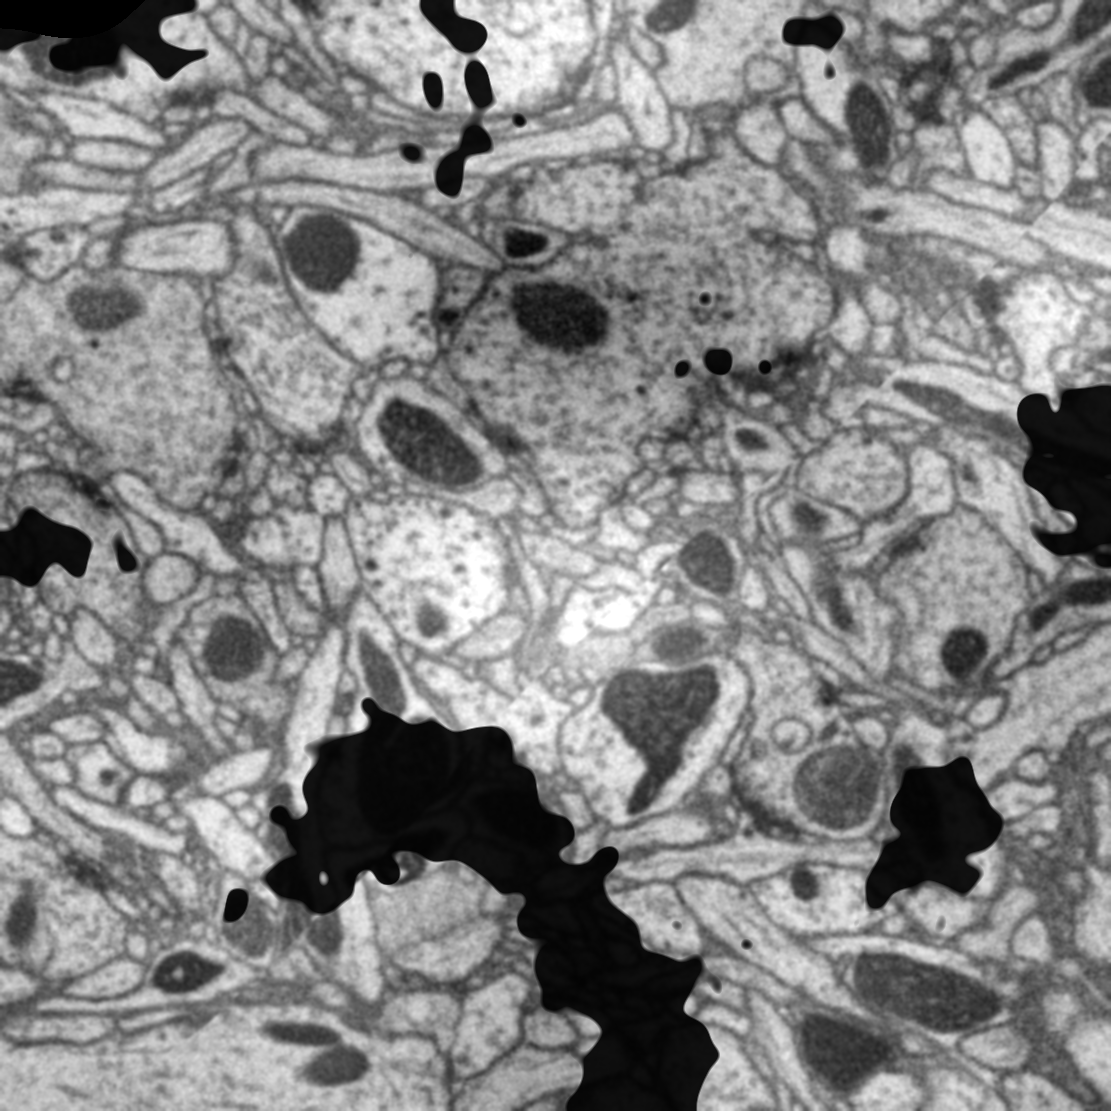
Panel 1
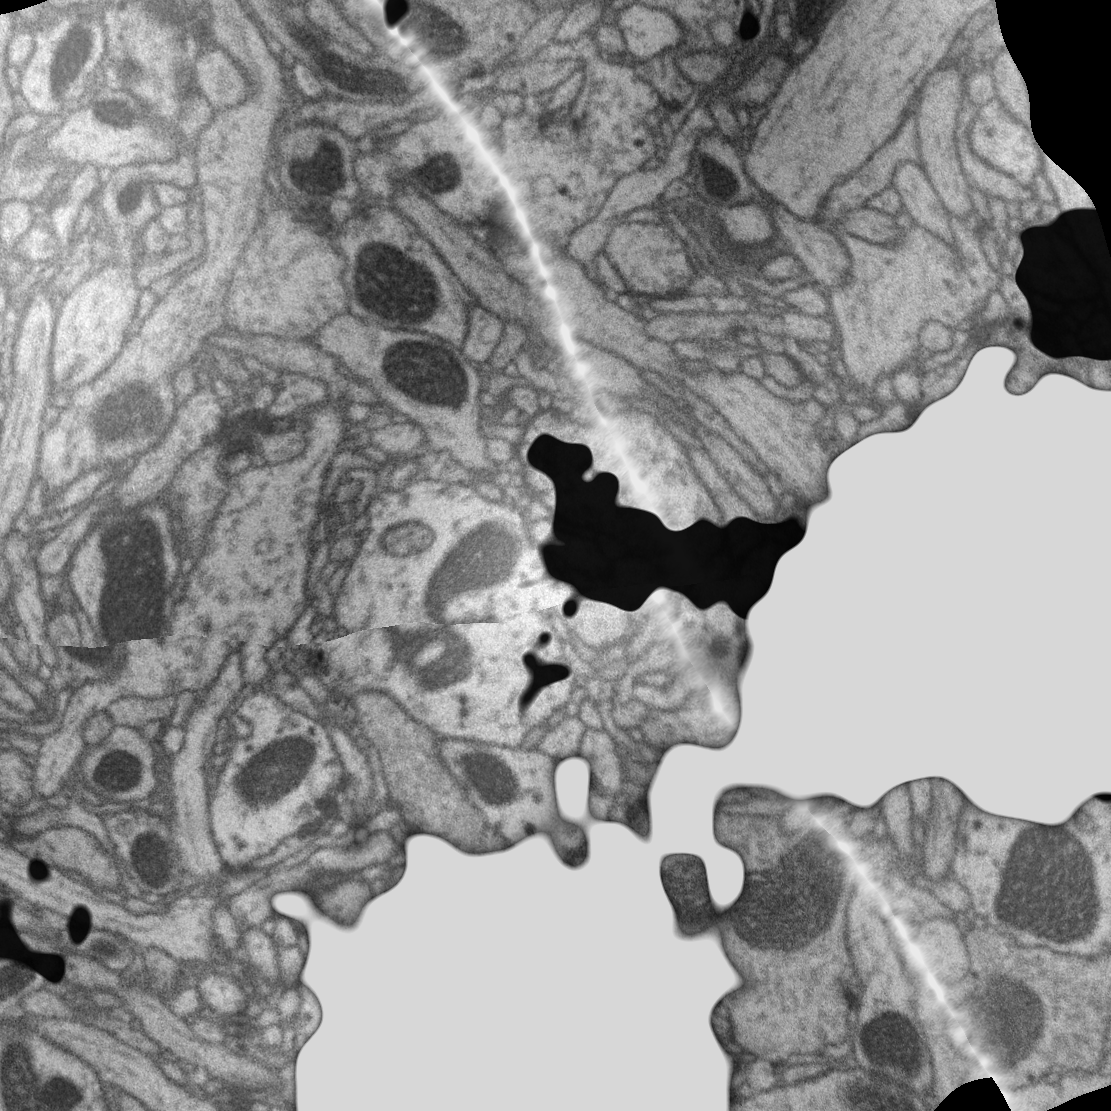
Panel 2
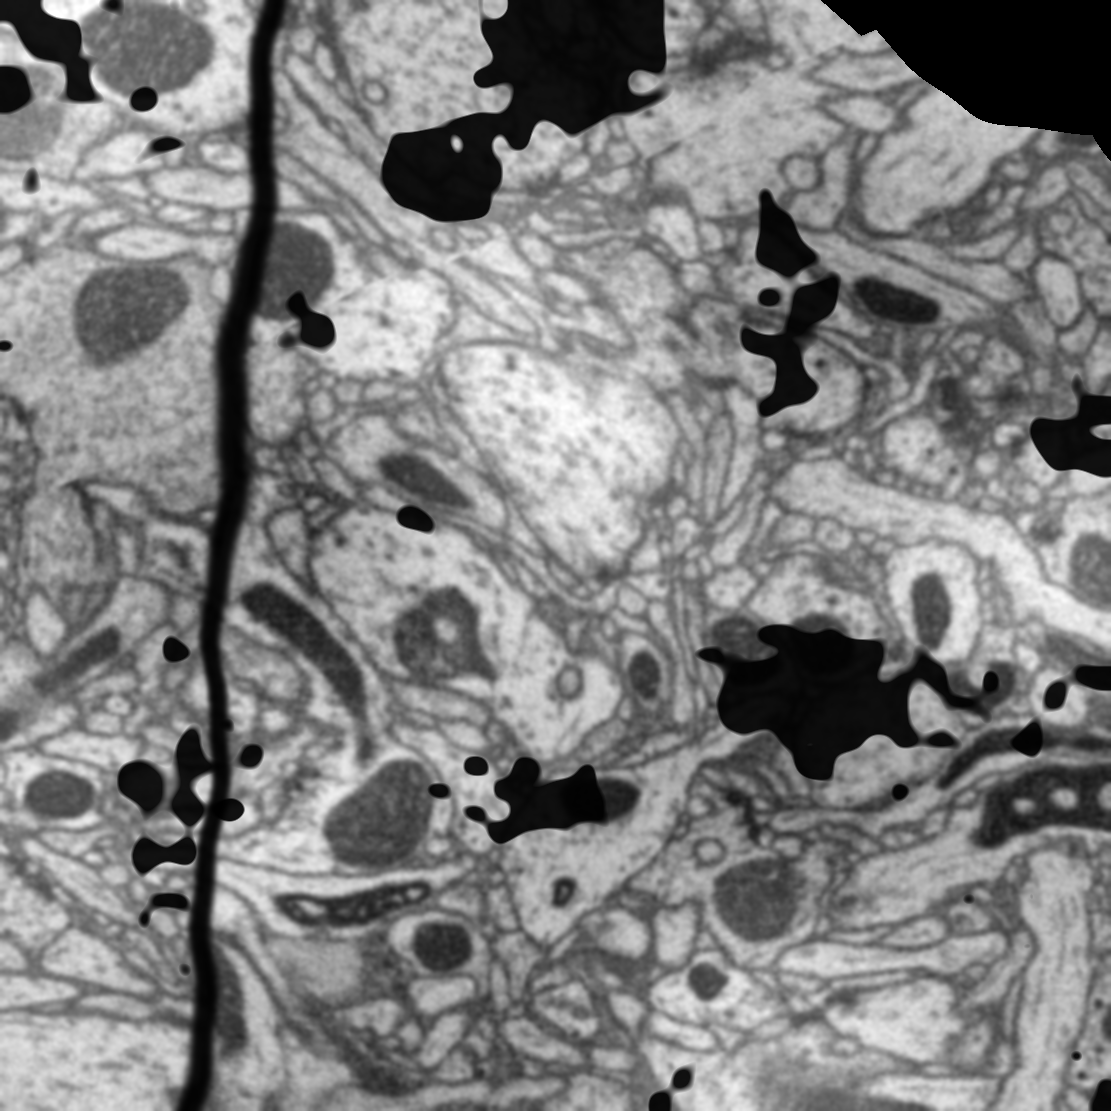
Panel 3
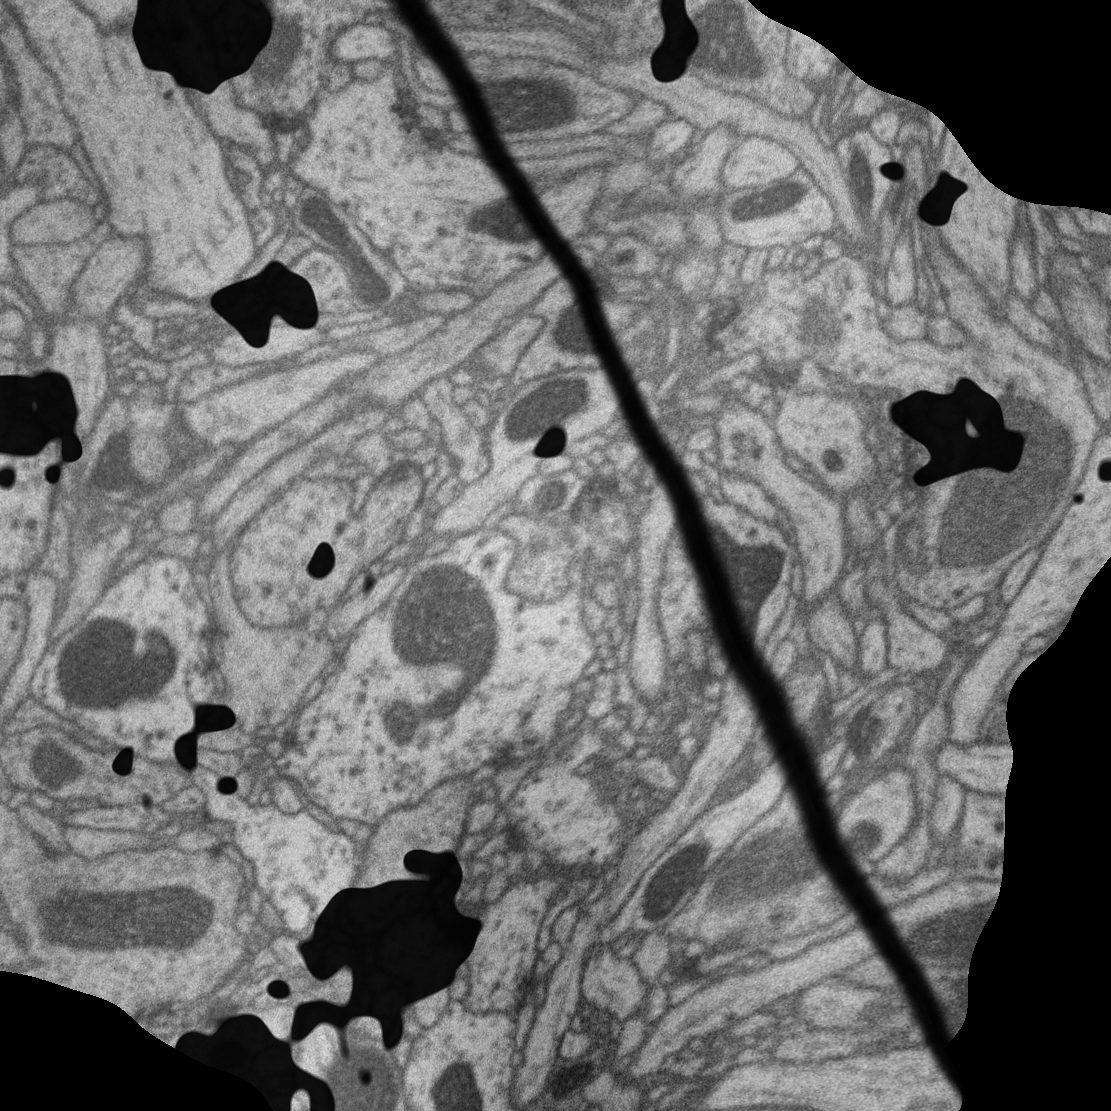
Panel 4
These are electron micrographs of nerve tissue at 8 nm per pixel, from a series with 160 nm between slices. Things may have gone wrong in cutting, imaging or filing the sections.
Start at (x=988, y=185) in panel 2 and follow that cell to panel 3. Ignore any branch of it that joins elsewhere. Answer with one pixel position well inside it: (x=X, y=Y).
(x=742, y=5)

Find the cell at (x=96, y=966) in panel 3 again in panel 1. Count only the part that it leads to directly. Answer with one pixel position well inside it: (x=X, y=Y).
(x=123, y=975)

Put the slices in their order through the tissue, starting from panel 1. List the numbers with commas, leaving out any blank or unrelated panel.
1, 3, 2, 4

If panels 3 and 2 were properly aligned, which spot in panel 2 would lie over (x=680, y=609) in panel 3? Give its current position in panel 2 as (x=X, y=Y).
(x=477, y=406)

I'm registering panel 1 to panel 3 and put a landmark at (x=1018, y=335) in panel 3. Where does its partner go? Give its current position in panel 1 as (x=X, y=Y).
(x=964, y=224)

